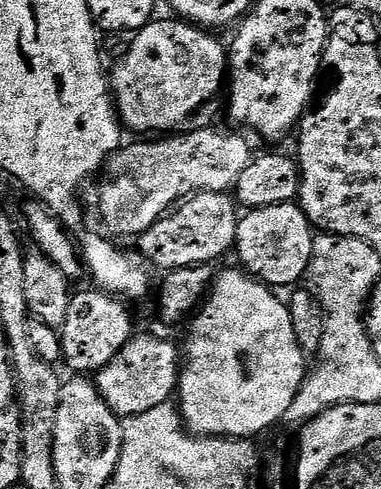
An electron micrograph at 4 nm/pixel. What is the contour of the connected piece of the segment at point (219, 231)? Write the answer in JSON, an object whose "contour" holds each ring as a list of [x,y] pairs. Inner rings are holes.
{"contour":[[[201,191],[180,202],[176,209],[167,212],[163,218],[158,219],[149,230],[138,236],[137,250],[148,263],[156,268],[174,269],[179,267],[198,267],[211,265],[211,262],[222,260],[219,251],[225,255],[235,246],[235,237],[241,218],[240,212],[235,212],[236,200],[225,191]]]}

